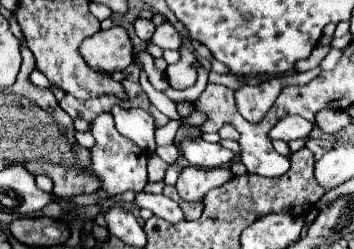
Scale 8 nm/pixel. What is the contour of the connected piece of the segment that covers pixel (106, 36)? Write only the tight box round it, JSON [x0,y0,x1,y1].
[81,26,133,74]

